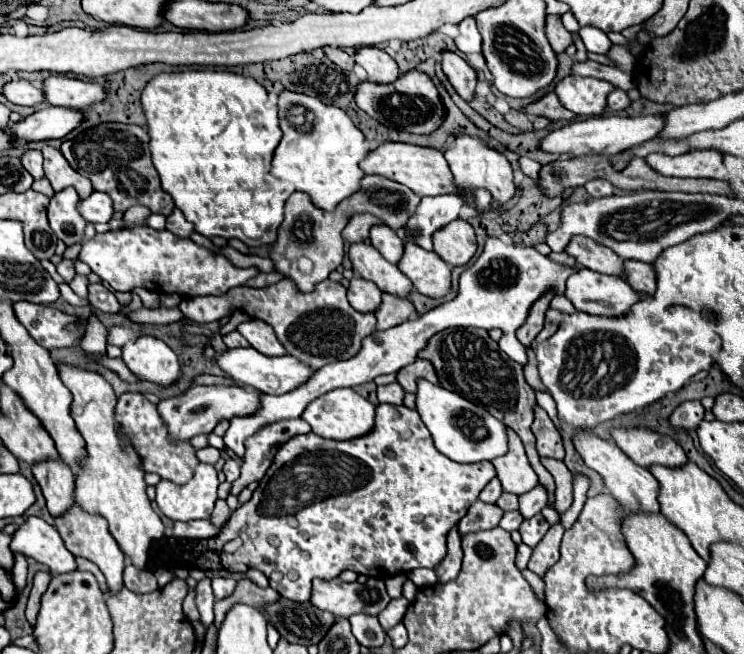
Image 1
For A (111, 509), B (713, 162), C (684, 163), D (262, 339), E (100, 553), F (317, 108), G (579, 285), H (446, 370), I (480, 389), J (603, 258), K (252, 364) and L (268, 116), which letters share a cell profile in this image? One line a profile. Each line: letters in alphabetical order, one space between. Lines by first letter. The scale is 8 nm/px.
A
B C
D
E
F
G
H I
J
K
L

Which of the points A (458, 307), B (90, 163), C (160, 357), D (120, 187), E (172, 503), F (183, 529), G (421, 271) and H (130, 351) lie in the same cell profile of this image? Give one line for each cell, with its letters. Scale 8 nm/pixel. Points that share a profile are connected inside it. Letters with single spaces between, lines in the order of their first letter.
A
B D
C H
E
F
G

